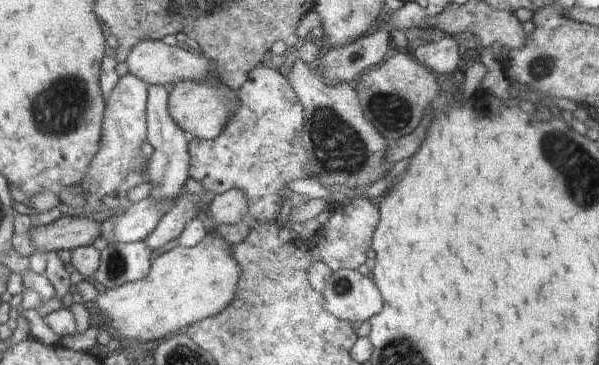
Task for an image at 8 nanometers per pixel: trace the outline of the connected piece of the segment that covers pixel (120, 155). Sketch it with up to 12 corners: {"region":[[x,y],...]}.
{"region":[[130,73],[106,98],[102,144],[80,184],[122,195],[141,172],[149,86]]}

